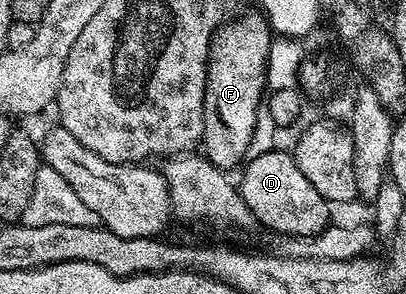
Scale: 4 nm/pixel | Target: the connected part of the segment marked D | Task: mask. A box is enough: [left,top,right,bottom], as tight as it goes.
[239,148,330,238]

